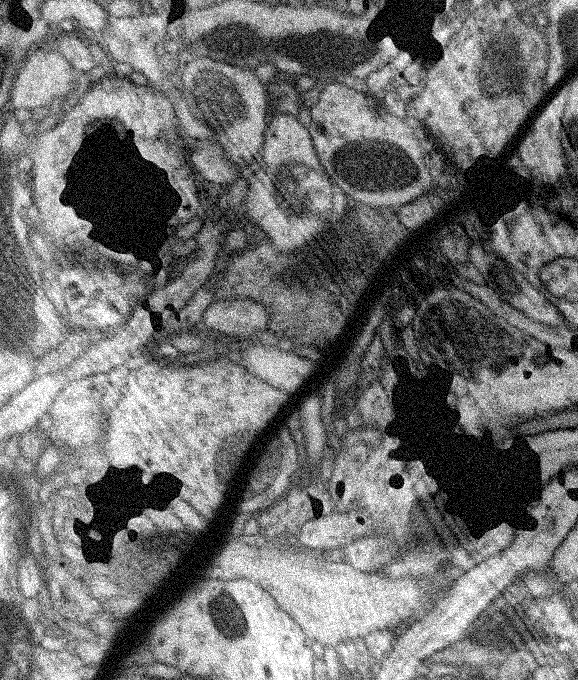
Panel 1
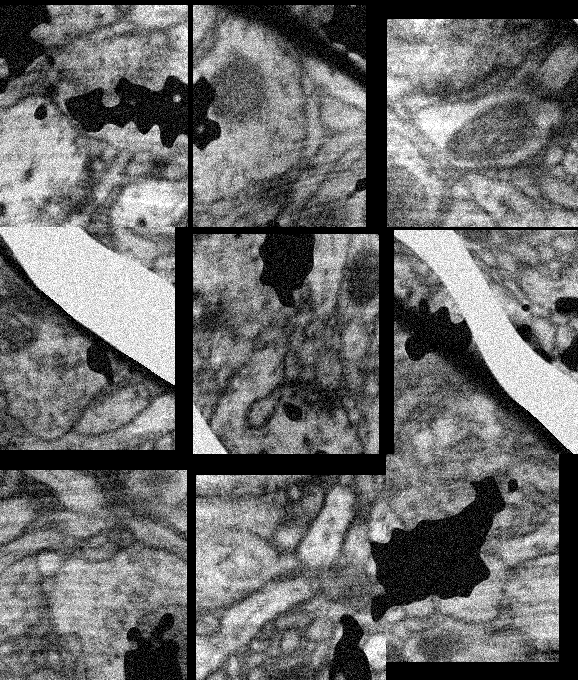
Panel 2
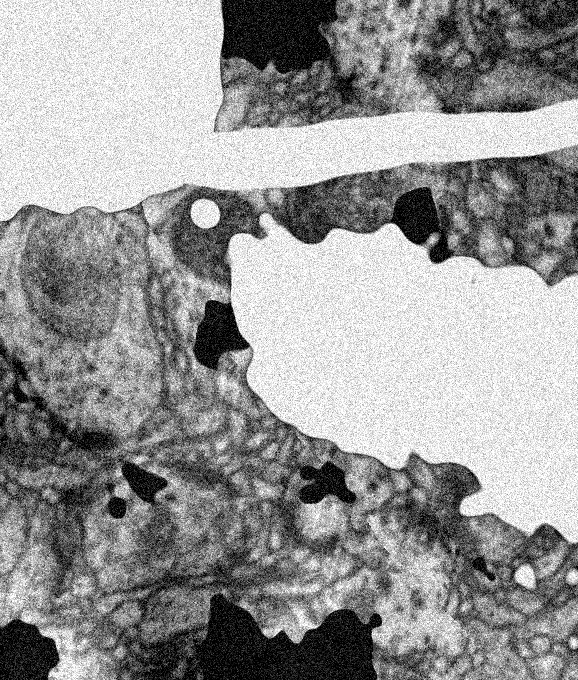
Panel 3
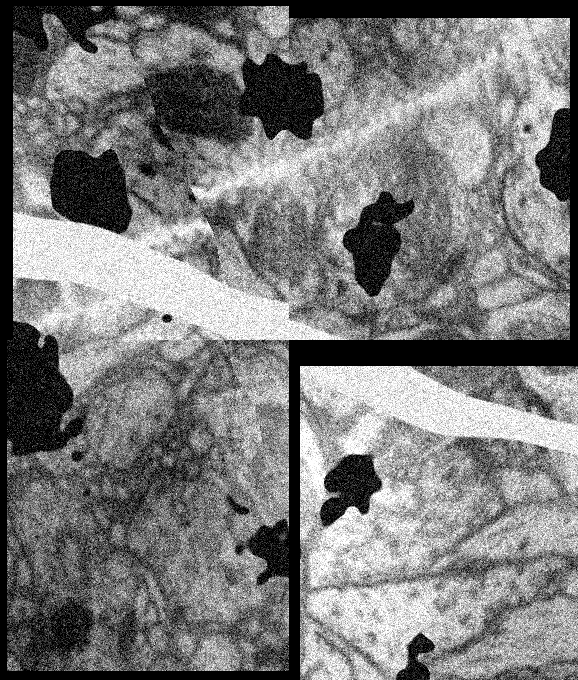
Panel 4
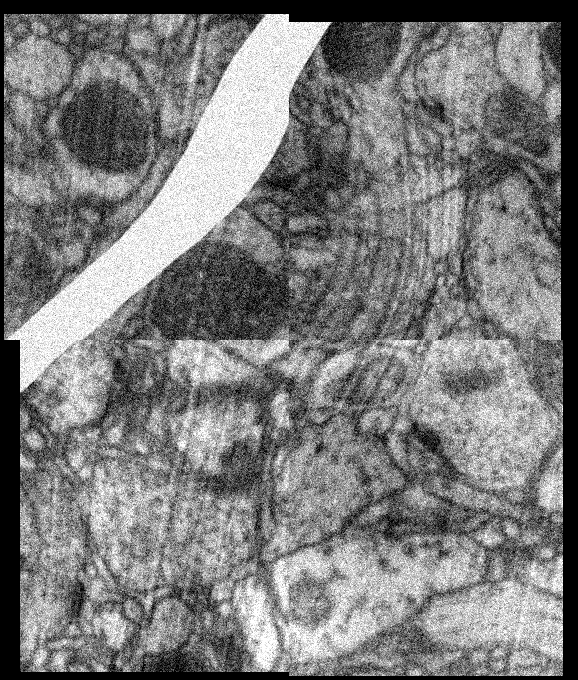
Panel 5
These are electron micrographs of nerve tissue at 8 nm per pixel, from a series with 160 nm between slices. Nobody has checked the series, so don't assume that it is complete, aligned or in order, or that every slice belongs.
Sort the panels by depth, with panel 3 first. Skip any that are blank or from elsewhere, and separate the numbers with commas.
3, 5, 4, 2, 1

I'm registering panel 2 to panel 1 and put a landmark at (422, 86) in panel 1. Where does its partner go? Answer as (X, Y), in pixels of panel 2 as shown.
(550, 270)

